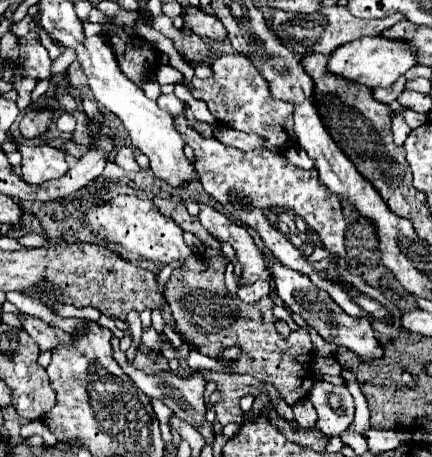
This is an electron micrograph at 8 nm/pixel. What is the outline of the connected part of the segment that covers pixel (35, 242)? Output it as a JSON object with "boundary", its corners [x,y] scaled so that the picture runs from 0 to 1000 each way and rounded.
{"boundary":[[[60,510],[42,523],[58,543],[90,543],[111,532],[111,525],[86,510]]]}

